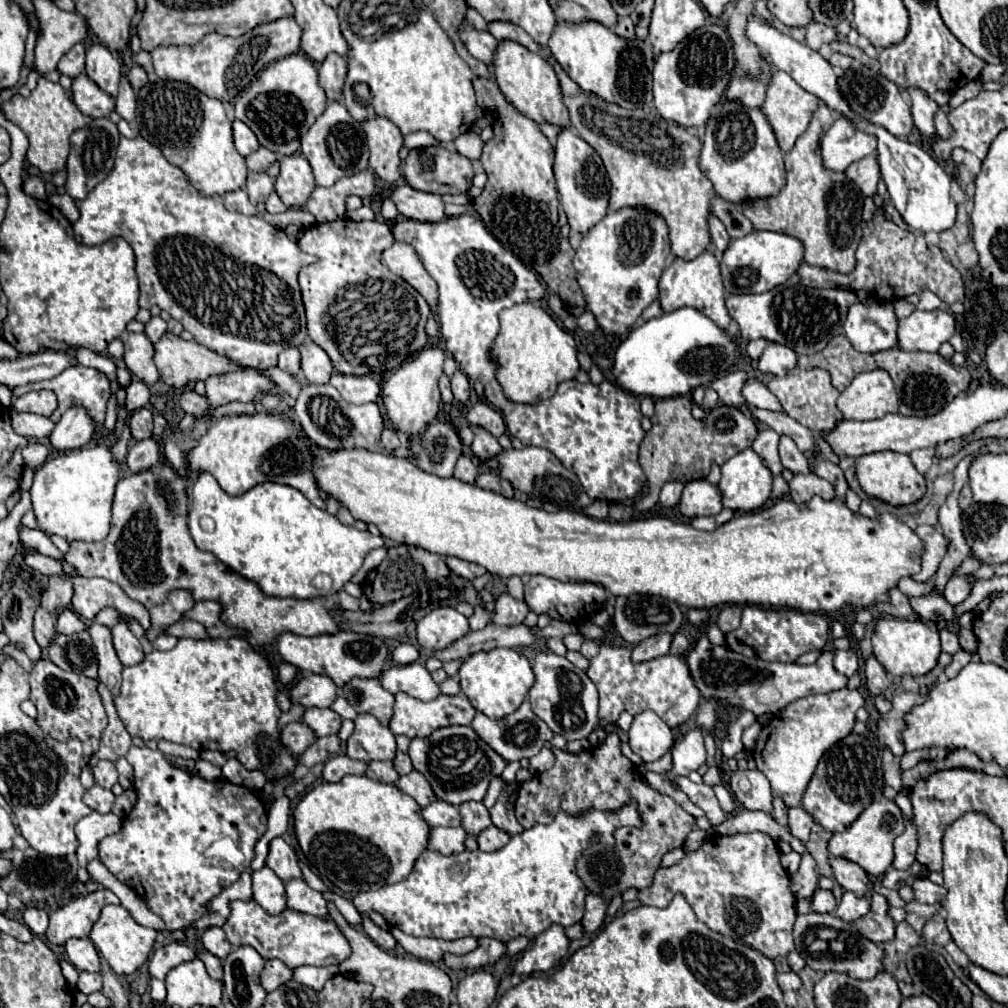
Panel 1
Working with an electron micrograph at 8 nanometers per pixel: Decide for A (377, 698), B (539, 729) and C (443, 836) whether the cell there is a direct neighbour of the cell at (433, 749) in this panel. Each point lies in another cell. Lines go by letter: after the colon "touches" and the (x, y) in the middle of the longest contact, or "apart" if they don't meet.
A: apart
B: touches (488, 744)
C: apart

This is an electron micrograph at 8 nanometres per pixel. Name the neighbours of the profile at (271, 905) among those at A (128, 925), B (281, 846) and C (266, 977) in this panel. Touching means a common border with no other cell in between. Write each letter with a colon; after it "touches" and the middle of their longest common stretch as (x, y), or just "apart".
A: apart
B: touches (275, 873)
C: apart

